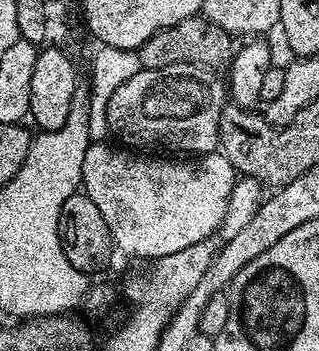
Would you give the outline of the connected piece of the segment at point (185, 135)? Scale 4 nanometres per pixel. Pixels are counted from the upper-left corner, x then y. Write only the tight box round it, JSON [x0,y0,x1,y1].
[107,64,227,154]

